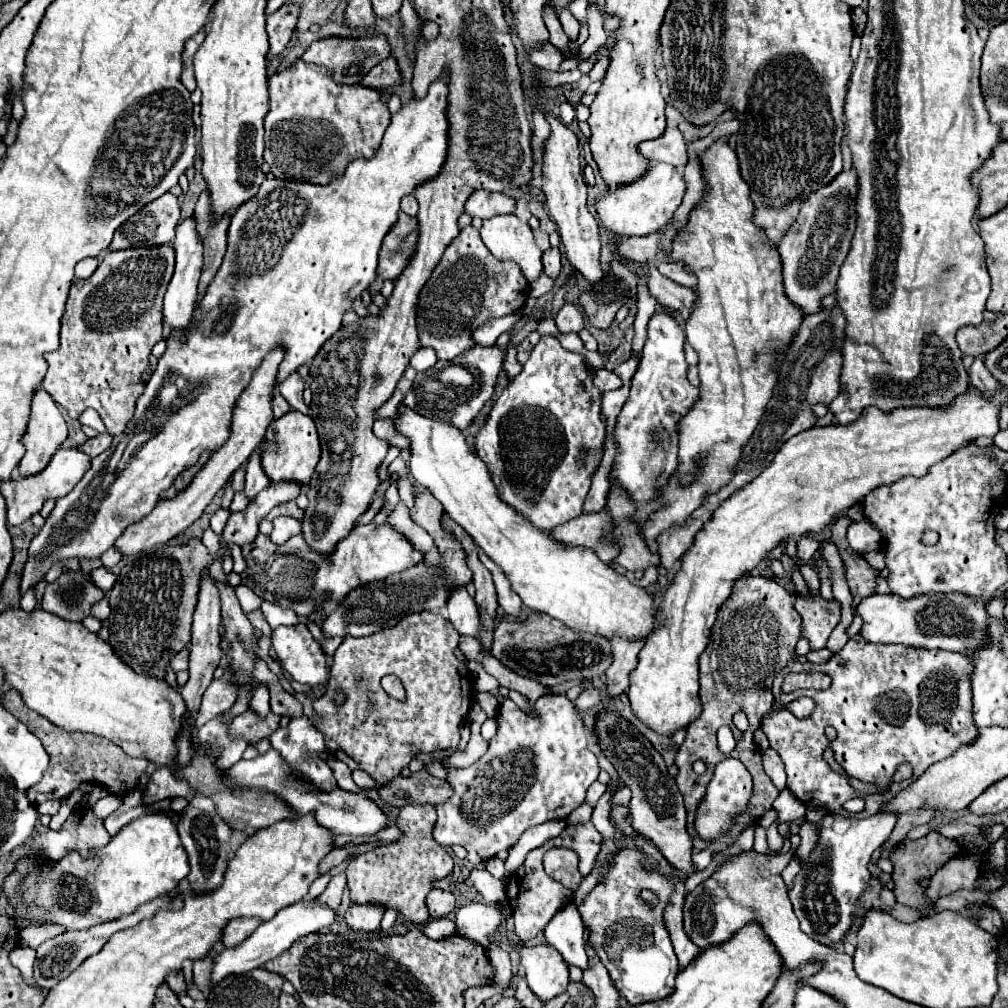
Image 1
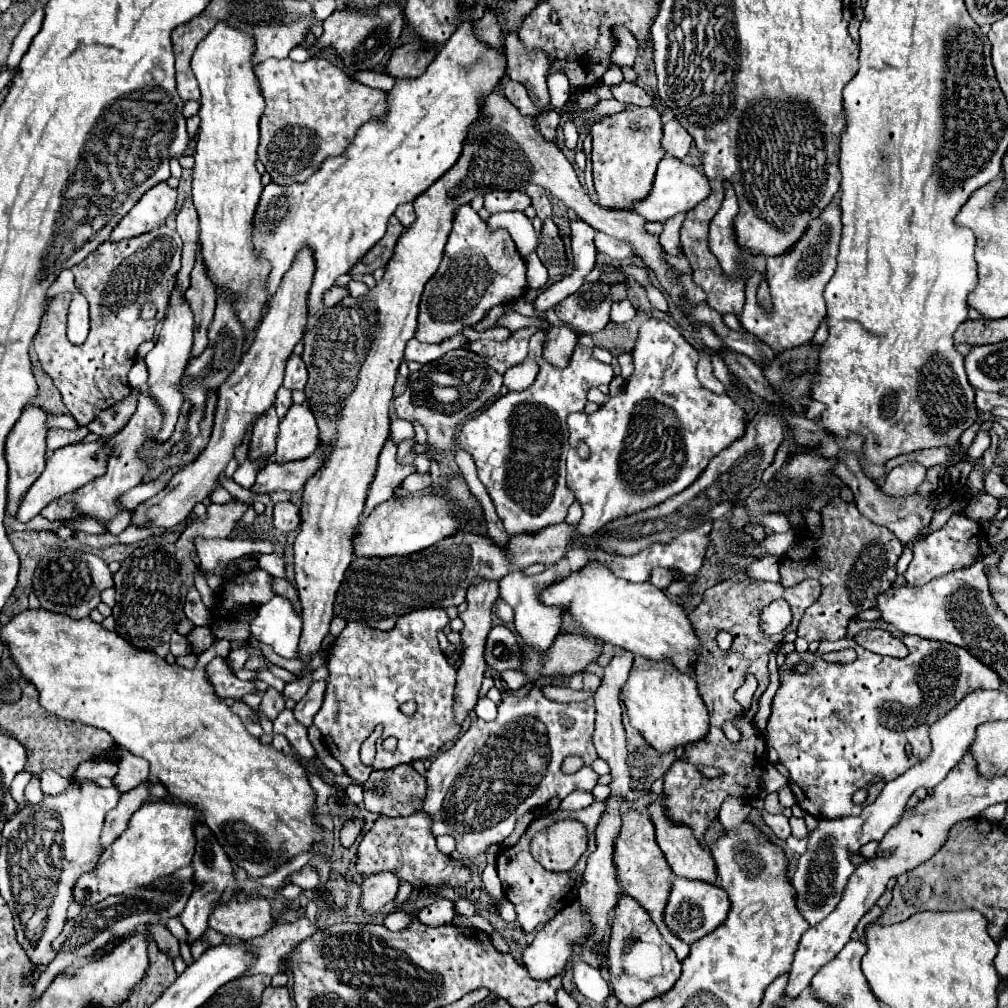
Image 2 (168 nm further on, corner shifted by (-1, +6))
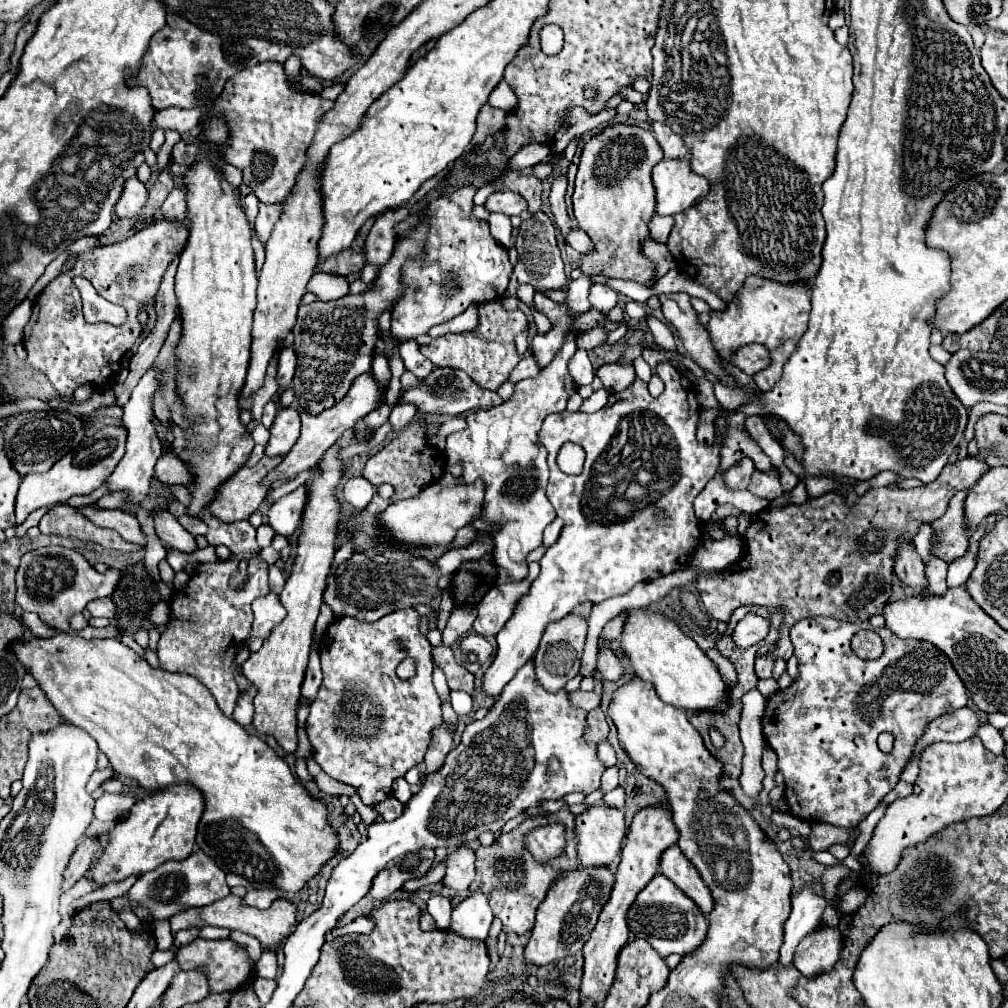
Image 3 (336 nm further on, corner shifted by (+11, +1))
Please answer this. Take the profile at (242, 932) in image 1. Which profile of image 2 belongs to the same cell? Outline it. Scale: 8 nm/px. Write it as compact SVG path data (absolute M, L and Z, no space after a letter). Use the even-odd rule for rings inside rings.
M260 895L220 903L210 915L212 929L228 937L240 937L242 941L264 935L274 925L274 921L276 917L268 899Z

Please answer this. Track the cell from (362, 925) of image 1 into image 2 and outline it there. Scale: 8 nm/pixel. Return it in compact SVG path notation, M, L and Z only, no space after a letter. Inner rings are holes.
M374 873L364 877L364 893L362 893L362 907L374 915L378 909L382 909L386 903L390 903L398 893L400 881L394 873Z

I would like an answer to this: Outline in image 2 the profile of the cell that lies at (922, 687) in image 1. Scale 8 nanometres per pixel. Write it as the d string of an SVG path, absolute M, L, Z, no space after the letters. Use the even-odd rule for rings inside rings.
M852 619L848 625L848 637L844 641L820 639L818 653L812 655L794 651L786 655L786 661L780 667L782 685L772 701L772 715L768 719L766 743L778 751L782 765L790 771L790 789L796 797L796 803L816 819L858 815L866 805L870 805L880 795L886 781L900 777L916 761L928 755L928 729L934 721L938 721L944 713L952 711L952 707L960 703L968 693L976 689L996 690L1003 684L1002 680L996 677L996 673L992 673L992 669L986 669L986 665L976 661L976 657L972 657L966 649L960 649L950 643L900 635L898 629L892 625L888 627L888 631L894 637L900 637L904 645L908 645L910 649L910 655L906 659L882 657L872 651L866 651L856 641L852 641L852 635L858 633L860 629L882 625L884 625L882 619L878 621ZM842 649L854 649L856 659L850 663L828 663L822 659L824 653ZM802 661L810 667L806 673L798 673L794 669ZM906 745L912 747L910 753L904 751ZM874 775L882 775L884 781L868 785ZM862 787L868 787L868 799L862 805L854 805L852 795Z

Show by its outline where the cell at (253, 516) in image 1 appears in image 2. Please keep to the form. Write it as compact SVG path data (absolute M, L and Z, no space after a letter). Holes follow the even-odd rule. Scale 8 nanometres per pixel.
M320 443L312 457L292 463L270 463L268 469L262 469L258 473L256 483L252 485L252 493L264 495L278 489L298 493L304 487L304 481L308 481L308 477L312 477L312 473L316 473L316 469L324 465L324 461L328 459L328 451L330 447Z

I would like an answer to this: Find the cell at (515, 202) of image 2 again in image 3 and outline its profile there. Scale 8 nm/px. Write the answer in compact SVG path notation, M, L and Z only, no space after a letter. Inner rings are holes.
M498 190L488 196L484 208L488 212L502 212L506 216L514 216L514 214L522 216L526 212L526 200L512 190Z

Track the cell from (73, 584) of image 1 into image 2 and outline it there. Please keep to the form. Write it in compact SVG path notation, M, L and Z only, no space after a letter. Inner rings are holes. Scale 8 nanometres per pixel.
M60 547L60 549L48 551L40 559L32 581L34 595L38 597L42 609L64 613L74 619L88 617L88 613L96 609L96 605L100 603L100 593L106 587L114 587L108 565L98 555L82 549L72 549L72 547Z

